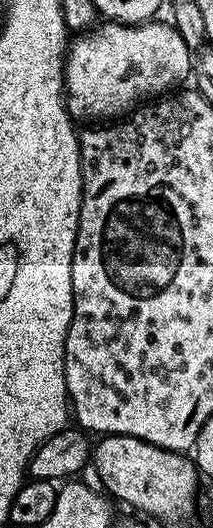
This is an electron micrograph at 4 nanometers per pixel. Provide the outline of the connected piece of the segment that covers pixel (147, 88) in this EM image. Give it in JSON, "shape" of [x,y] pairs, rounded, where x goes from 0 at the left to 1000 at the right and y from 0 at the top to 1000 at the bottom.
{"shape":[[[493,40],[427,59],[366,64],[347,72],[362,76],[319,83],[305,106],[305,201],[347,227],[563,227],[685,191],[808,174],[850,161],[826,157],[892,148],[897,93],[808,42],[737,42]]]}

